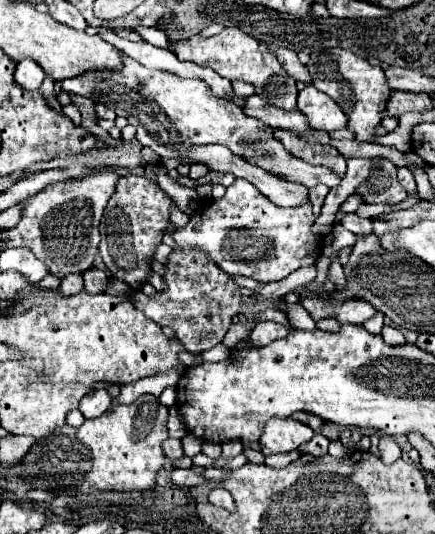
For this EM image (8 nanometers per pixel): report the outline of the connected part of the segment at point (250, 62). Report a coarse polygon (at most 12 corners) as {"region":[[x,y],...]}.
{"region":[[223,28],[173,42],[179,60],[245,80],[273,106],[297,106],[269,44]]}

